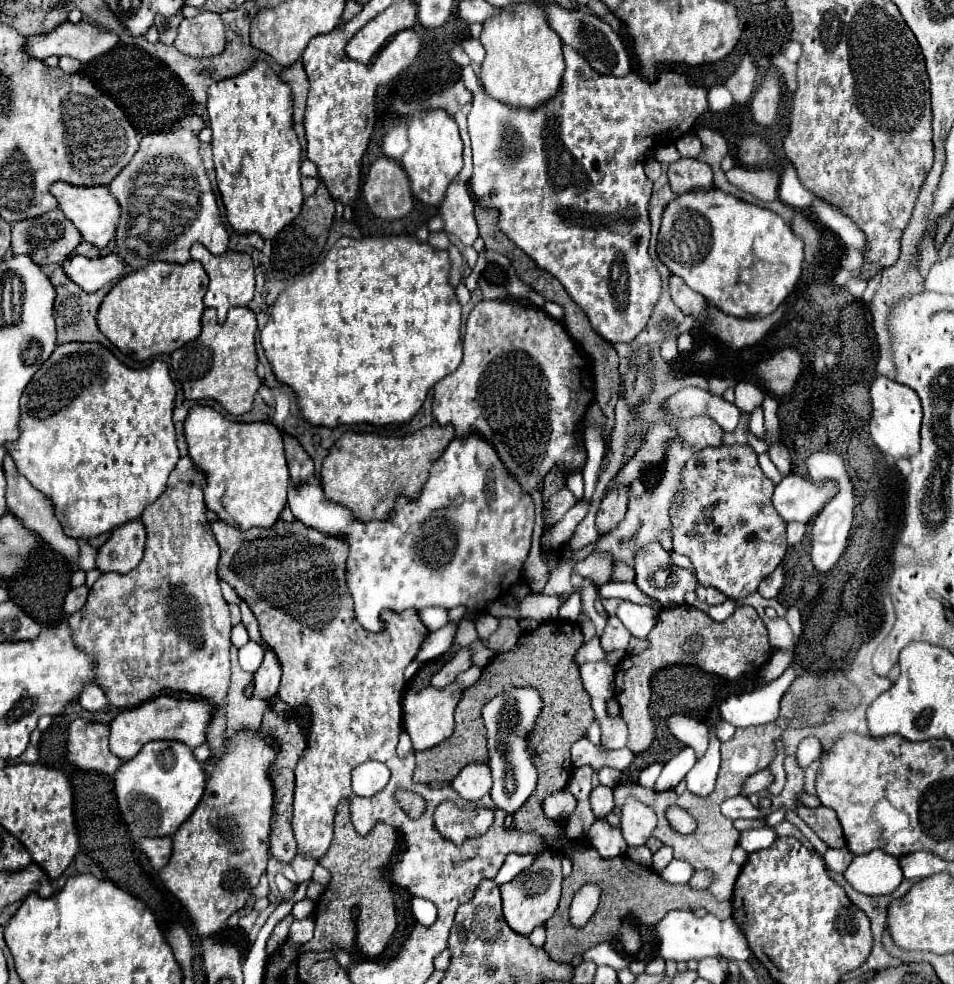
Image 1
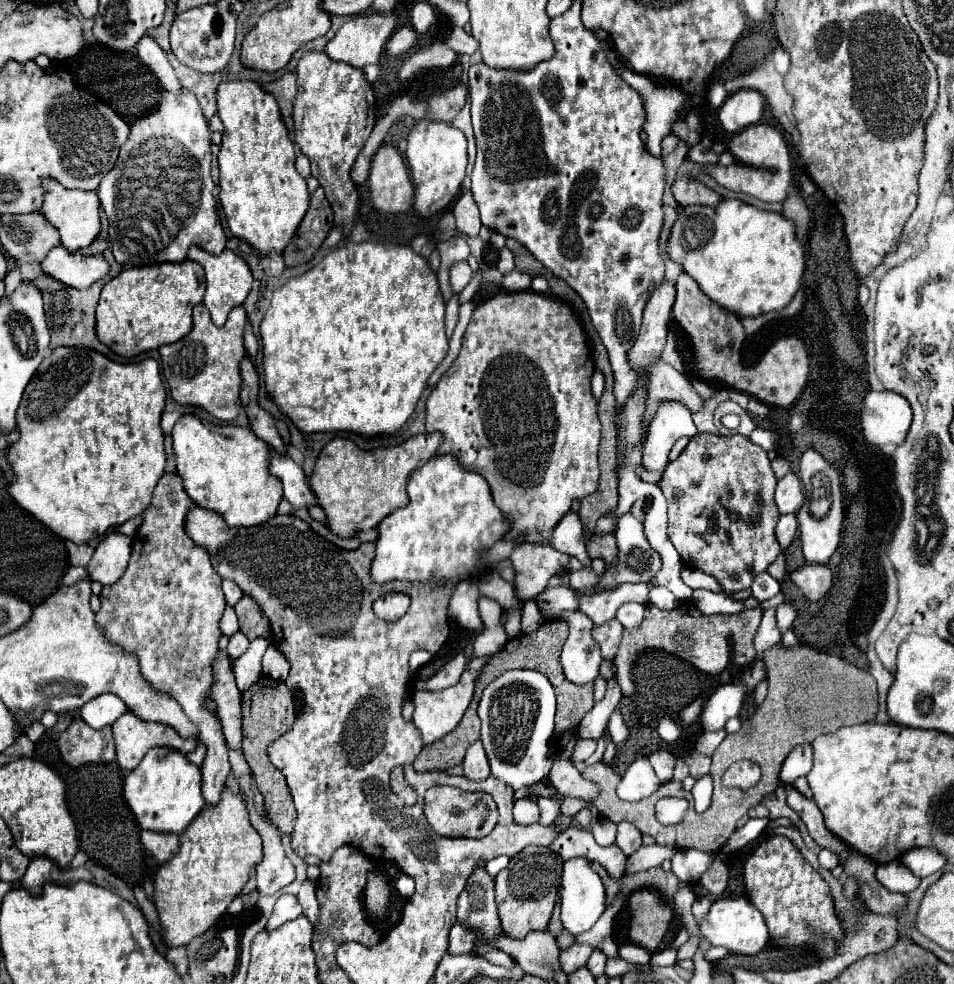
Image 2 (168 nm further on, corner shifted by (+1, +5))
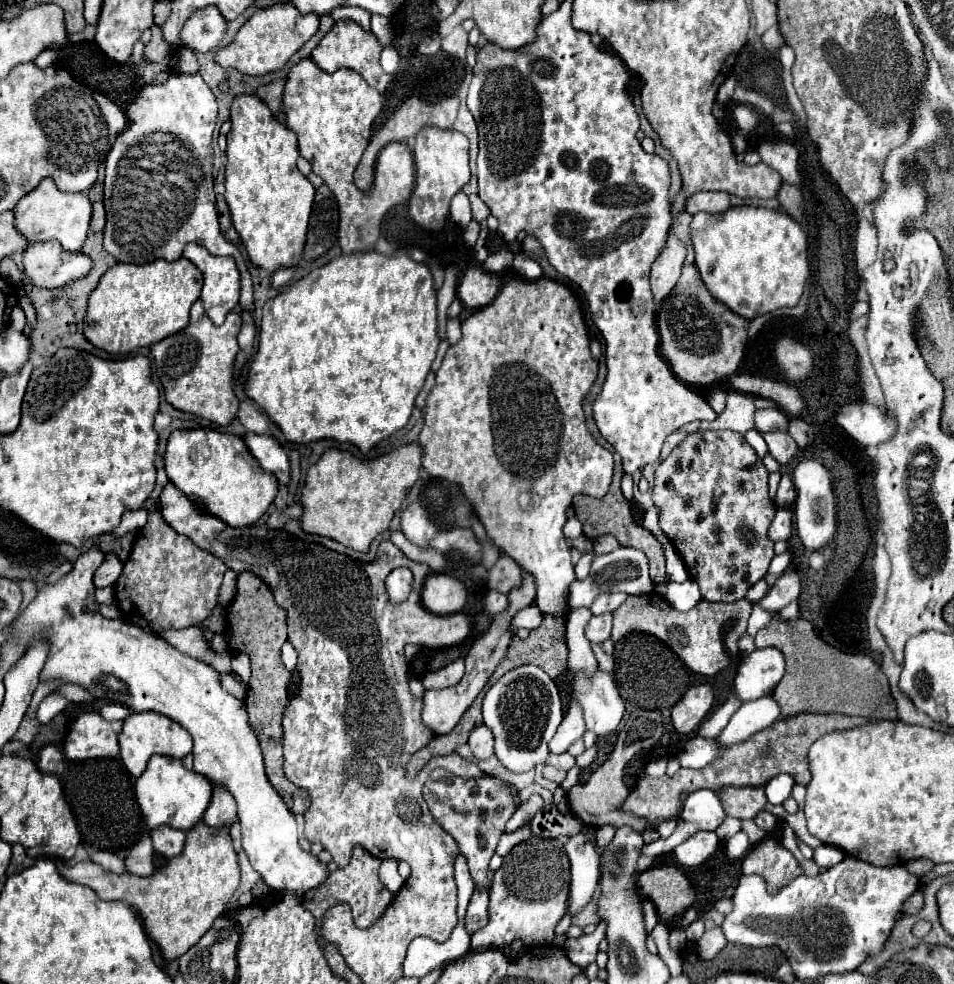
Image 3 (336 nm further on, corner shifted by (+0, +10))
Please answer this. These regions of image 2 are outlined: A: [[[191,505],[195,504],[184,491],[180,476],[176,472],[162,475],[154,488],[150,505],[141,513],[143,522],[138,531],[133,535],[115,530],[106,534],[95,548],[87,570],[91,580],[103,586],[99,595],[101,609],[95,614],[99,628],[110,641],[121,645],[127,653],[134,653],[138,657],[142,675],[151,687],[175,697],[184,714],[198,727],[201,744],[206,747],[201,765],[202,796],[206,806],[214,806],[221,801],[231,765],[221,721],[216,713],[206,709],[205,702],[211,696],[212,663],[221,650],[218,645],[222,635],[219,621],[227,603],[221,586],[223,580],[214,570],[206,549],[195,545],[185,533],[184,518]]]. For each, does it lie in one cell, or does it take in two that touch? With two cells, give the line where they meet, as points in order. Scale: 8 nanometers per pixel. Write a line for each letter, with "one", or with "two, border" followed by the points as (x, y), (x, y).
A: two, border (132, 535), (126, 568), (115, 582), (103, 586)

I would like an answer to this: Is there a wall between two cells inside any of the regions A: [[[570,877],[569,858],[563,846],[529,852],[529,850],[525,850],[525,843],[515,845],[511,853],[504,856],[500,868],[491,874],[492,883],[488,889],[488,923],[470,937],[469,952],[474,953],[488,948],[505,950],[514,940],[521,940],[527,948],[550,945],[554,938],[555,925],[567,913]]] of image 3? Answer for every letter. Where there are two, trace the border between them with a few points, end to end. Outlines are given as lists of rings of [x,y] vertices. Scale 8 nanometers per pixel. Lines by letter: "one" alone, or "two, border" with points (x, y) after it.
A: one

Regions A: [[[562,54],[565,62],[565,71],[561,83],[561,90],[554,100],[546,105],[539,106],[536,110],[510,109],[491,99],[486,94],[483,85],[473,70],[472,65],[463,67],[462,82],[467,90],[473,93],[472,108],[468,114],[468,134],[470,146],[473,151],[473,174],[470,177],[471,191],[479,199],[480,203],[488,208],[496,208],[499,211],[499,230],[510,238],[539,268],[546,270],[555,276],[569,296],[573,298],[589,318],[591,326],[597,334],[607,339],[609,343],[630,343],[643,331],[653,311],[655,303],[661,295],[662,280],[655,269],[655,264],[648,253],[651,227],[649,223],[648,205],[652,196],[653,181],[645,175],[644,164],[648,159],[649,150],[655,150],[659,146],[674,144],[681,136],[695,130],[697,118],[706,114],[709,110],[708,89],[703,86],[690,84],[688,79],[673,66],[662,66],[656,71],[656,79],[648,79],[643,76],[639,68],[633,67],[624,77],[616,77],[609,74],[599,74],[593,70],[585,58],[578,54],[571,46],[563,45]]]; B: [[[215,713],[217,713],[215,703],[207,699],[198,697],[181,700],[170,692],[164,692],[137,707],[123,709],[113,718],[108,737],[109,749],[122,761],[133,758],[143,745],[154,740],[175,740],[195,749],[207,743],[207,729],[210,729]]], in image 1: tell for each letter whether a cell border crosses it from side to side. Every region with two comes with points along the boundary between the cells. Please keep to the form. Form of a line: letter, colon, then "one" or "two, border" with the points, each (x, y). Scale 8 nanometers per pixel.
A: one
B: one

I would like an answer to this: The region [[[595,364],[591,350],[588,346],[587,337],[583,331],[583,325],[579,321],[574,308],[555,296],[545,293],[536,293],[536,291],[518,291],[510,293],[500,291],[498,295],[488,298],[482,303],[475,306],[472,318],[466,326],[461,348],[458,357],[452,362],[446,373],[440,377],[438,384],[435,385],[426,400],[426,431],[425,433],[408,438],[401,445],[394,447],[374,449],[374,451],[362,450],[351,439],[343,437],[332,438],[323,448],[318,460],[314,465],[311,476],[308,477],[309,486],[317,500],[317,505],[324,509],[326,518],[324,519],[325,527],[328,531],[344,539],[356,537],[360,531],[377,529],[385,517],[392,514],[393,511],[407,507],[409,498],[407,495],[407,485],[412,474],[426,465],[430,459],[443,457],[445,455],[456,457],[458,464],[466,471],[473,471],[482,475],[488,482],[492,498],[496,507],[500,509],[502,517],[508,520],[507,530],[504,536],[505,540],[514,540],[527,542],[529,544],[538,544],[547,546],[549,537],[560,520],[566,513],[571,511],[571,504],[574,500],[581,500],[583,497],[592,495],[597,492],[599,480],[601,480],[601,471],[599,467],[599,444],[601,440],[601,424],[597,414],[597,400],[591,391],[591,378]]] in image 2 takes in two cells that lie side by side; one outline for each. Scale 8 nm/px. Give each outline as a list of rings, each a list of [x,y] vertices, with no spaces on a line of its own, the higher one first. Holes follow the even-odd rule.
[[[500,291],[498,295],[488,298],[475,306],[472,318],[466,326],[461,348],[458,357],[452,362],[446,373],[440,377],[426,400],[426,433],[442,433],[442,444],[438,447],[436,456],[445,455],[456,457],[458,464],[466,471],[473,471],[482,475],[488,482],[492,498],[496,507],[500,509],[502,517],[508,520],[505,540],[527,542],[547,546],[549,537],[560,520],[566,513],[571,511],[571,504],[574,500],[581,500],[583,497],[597,492],[601,471],[599,467],[599,444],[601,440],[601,424],[597,414],[597,400],[591,391],[591,378],[595,364],[591,350],[588,346],[587,337],[583,331],[583,325],[579,321],[574,308],[555,296],[536,291],[518,291],[510,293]]]
[[[425,432],[408,438],[401,445],[367,451],[357,447],[351,439],[332,438],[322,448],[308,477],[317,505],[326,513],[324,524],[328,531],[338,537],[352,539],[360,531],[377,529],[393,511],[407,507],[407,485],[412,474],[436,456],[442,440],[442,433]]]

